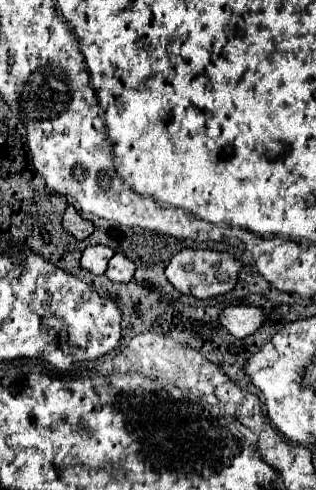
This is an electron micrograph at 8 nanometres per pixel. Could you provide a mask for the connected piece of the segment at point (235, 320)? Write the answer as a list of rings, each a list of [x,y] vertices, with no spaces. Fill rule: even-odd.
[[[229,306],[219,314],[219,322],[235,338],[247,338],[259,330],[259,326],[265,322],[265,314],[255,306]]]

